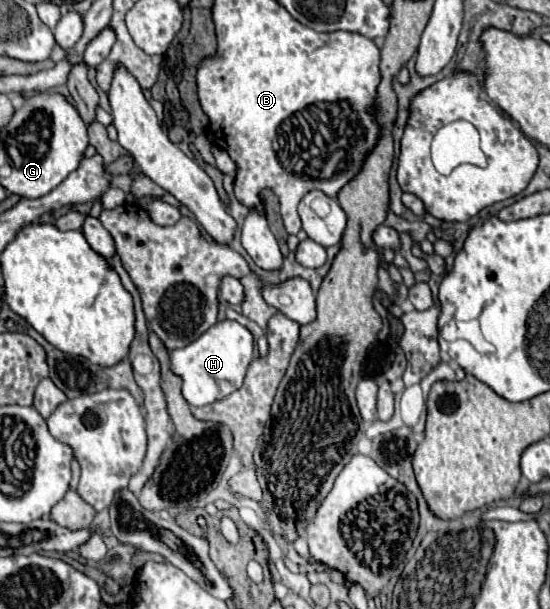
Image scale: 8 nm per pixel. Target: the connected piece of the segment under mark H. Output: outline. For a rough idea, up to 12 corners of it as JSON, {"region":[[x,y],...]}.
{"region":[[236,320],[172,350],[190,406],[238,390],[254,336]]}

